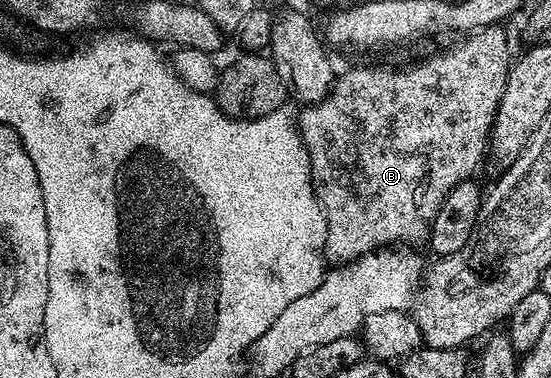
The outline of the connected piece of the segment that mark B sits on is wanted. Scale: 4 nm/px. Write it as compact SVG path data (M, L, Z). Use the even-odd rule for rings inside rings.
M488 26L478 33L472 34L460 47L452 51L443 51L424 63L415 63L408 71L386 71L383 67L355 67L334 80L330 94L321 102L308 104L302 108L297 120L299 135L306 146L310 157L311 183L315 196L318 197L323 216L326 218L325 245L323 246L324 262L329 265L354 263L355 259L378 247L388 245L419 245L431 234L432 223L449 197L450 191L461 182L470 180L478 169L479 162L485 159L489 147L491 126L495 124L495 114L499 108L501 97L505 93L507 74L511 71L513 54L507 48L507 35L502 26Z

